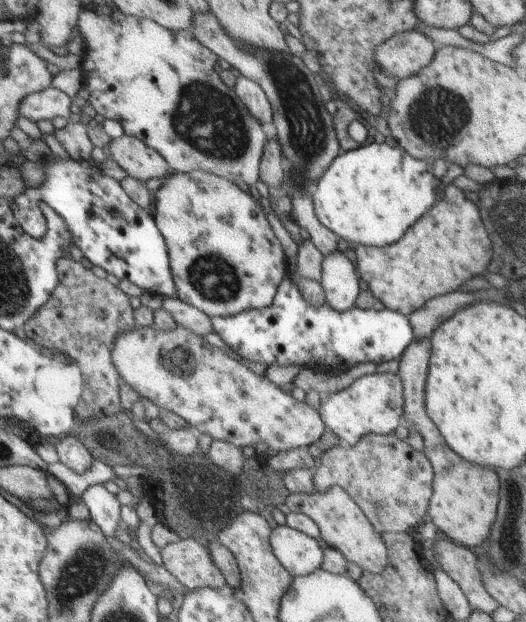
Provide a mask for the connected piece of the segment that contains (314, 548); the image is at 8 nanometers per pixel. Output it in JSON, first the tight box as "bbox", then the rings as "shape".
{"bbox":[269,525,323,578],"shape":[[[287,525],[276,526],[269,538],[273,554],[293,578],[320,568],[323,551],[314,538]]]}

